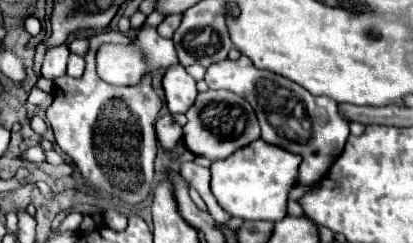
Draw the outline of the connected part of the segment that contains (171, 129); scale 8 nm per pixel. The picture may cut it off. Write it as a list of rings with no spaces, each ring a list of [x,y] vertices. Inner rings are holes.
[[[163,115],[157,119],[155,133],[157,133],[159,145],[167,151],[173,151],[177,147],[177,143],[181,141],[181,125],[175,123],[171,115]]]

